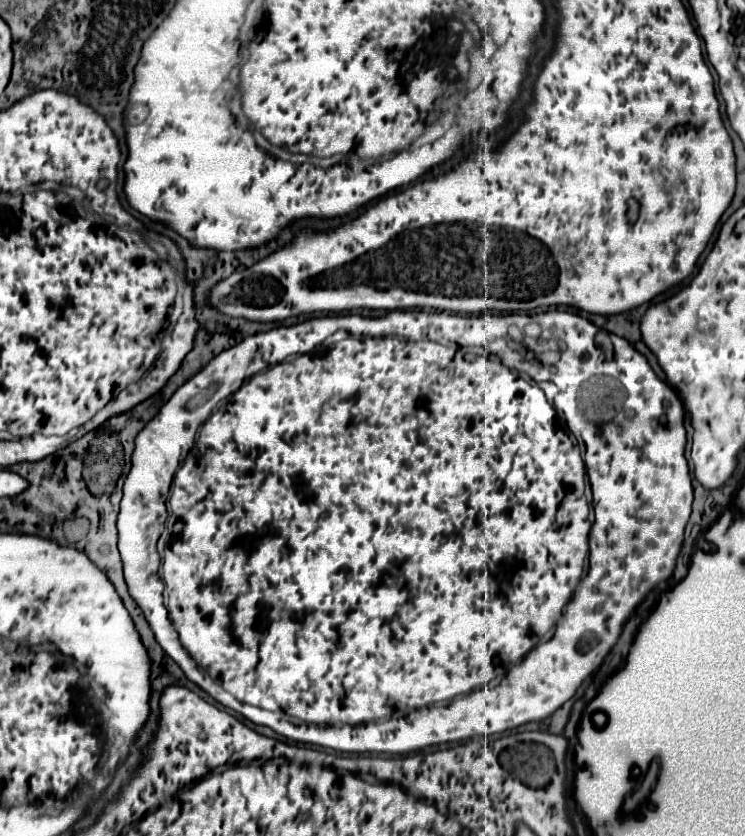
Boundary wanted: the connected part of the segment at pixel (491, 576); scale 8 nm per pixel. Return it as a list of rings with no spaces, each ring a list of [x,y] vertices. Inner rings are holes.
[[[551,309],[551,311],[545,311],[545,313],[535,313],[535,315],[515,315],[515,313],[513,313],[513,315],[495,315],[495,313],[483,313],[483,315],[467,315],[467,317],[463,317],[463,315],[451,315],[451,313],[426,313],[426,312],[423,312],[423,311],[420,311],[420,312],[417,312],[417,310],[408,310],[408,311],[404,311],[404,310],[396,310],[396,311],[391,311],[391,313],[387,313],[387,315],[383,315],[383,317],[377,317],[377,319],[371,319],[371,317],[363,317],[363,315],[333,315],[333,316],[325,316],[325,317],[321,317],[321,319],[309,319],[309,320],[306,320],[306,321],[303,321],[303,323],[297,323],[297,325],[291,325],[291,327],[277,327],[277,329],[271,329],[271,331],[265,331],[265,333],[257,333],[257,335],[251,335],[251,337],[247,337],[247,339],[243,339],[243,341],[241,341],[241,343],[237,343],[237,345],[235,345],[235,347],[229,347],[229,349],[225,349],[225,351],[221,351],[221,355],[215,355],[215,357],[213,357],[213,359],[211,359],[211,361],[209,361],[209,363],[207,363],[207,365],[205,365],[205,367],[203,367],[203,369],[201,369],[201,371],[199,371],[199,373],[197,373],[197,375],[193,375],[193,379],[189,379],[189,381],[185,381],[185,383],[183,383],[183,385],[181,385],[181,387],[179,387],[179,389],[177,389],[177,391],[175,391],[175,393],[173,393],[173,395],[171,395],[171,399],[169,399],[169,401],[167,401],[167,403],[165,403],[165,405],[163,405],[163,407],[161,407],[161,409],[159,409],[159,413],[157,413],[157,415],[155,415],[155,417],[153,417],[153,419],[151,419],[151,421],[149,421],[149,423],[147,423],[147,425],[145,425],[145,427],[143,427],[143,429],[141,429],[141,431],[139,431],[139,435],[137,435],[137,439],[135,439],[135,451],[133,451],[133,457],[131,457],[131,471],[129,471],[129,475],[127,475],[127,479],[125,479],[125,485],[123,485],[123,499],[121,499],[121,511],[119,511],[119,517],[117,517],[117,529],[119,529],[119,553],[121,553],[121,561],[123,561],[123,571],[125,571],[125,581],[127,581],[127,587],[129,587],[129,593],[131,593],[131,597],[133,597],[133,599],[135,599],[135,603],[137,603],[137,605],[139,605],[139,607],[141,607],[141,611],[143,611],[143,615],[145,615],[145,619],[147,619],[147,621],[149,621],[149,625],[151,625],[151,629],[153,629],[153,633],[155,633],[155,637],[157,637],[157,643],[159,643],[159,645],[161,645],[161,647],[163,647],[163,649],[165,649],[165,653],[167,653],[167,655],[169,655],[169,657],[171,657],[171,659],[173,659],[173,661],[175,661],[175,663],[177,663],[177,665],[179,665],[179,667],[181,667],[181,669],[183,669],[183,673],[185,673],[185,675],[187,675],[187,677],[189,677],[189,679],[191,679],[191,681],[193,681],[193,683],[197,683],[197,685],[199,685],[199,687],[201,687],[201,689],[203,689],[203,691],[207,691],[207,693],[209,693],[209,695],[211,695],[211,697],[213,697],[213,700],[214,700],[214,701],[216,701],[216,703],[219,703],[219,704],[220,704],[220,705],[222,705],[222,706],[223,706],[223,707],[224,707],[224,708],[226,708],[226,709],[228,709],[228,710],[230,710],[230,711],[232,711],[232,712],[235,712],[235,713],[241,713],[241,715],[243,715],[243,717],[245,717],[245,719],[249,719],[249,721],[253,721],[253,723],[255,723],[255,725],[265,725],[265,727],[271,727],[271,729],[273,729],[273,731],[275,731],[275,733],[279,733],[279,735],[283,735],[283,737],[287,737],[287,739],[291,739],[291,741],[299,741],[299,743],[311,743],[311,745],[319,745],[319,746],[321,746],[321,747],[325,747],[325,748],[329,748],[329,749],[333,749],[333,750],[335,750],[335,751],[343,751],[343,753],[393,753],[393,755],[403,755],[403,753],[411,753],[411,751],[419,751],[419,749],[423,749],[423,747],[429,747],[429,745],[440,745],[440,744],[441,744],[441,743],[451,743],[451,741],[464,741],[464,740],[468,740],[468,739],[471,739],[471,738],[474,738],[474,737],[479,737],[479,735],[483,735],[483,737],[489,737],[489,735],[495,735],[495,733],[503,733],[503,731],[507,731],[507,729],[513,729],[513,727],[519,727],[519,725],[523,725],[523,723],[529,723],[529,721],[541,721],[541,719],[545,719],[545,717],[549,717],[549,715],[551,715],[551,713],[553,713],[553,711],[555,711],[555,709],[559,709],[559,707],[561,707],[561,705],[563,705],[563,703],[565,703],[565,701],[567,701],[567,699],[571,699],[571,697],[573,697],[573,695],[575,695],[575,691],[577,691],[577,687],[579,687],[579,685],[581,685],[581,683],[583,683],[583,679],[585,679],[585,677],[587,677],[587,675],[591,675],[591,673],[593,673],[593,671],[595,671],[595,669],[597,669],[597,667],[599,667],[599,665],[601,665],[601,661],[603,661],[603,657],[605,657],[605,655],[607,655],[607,653],[609,653],[609,649],[611,649],[611,645],[613,645],[613,643],[615,643],[615,641],[617,641],[617,637],[619,637],[619,633],[621,633],[621,627],[623,627],[623,623],[625,623],[625,621],[627,621],[627,617],[629,617],[629,615],[631,615],[631,611],[633,611],[633,609],[635,609],[635,607],[637,607],[637,603],[639,603],[639,601],[643,601],[643,597],[645,597],[645,595],[647,595],[647,593],[649,593],[649,591],[651,591],[651,589],[653,589],[653,585],[657,585],[657,583],[661,583],[661,581],[665,581],[665,579],[667,579],[667,577],[669,577],[669,575],[671,575],[671,573],[673,573],[673,567],[675,567],[675,561],[677,561],[677,555],[679,555],[679,551],[681,551],[681,543],[683,543],[683,531],[685,531],[685,525],[687,525],[687,521],[689,521],[689,515],[691,515],[691,503],[693,503],[693,487],[691,487],[691,477],[689,477],[689,467],[687,467],[687,459],[685,459],[685,441],[687,441],[687,431],[685,431],[685,423],[683,423],[683,405],[681,405],[681,401],[679,401],[679,397],[677,397],[677,393],[675,393],[675,391],[673,391],[673,389],[671,389],[671,387],[669,387],[669,385],[665,385],[665,383],[663,383],[663,381],[659,381],[659,379],[657,379],[657,375],[655,375],[655,373],[653,373],[653,369],[651,369],[651,365],[649,365],[649,363],[647,363],[647,359],[645,359],[645,357],[643,357],[643,355],[641,355],[641,353],[639,353],[639,351],[637,351],[637,349],[635,349],[635,347],[633,347],[633,345],[631,345],[631,343],[629,343],[629,341],[627,341],[627,339],[623,339],[623,337],[619,337],[619,335],[615,335],[615,333],[609,333],[609,339],[611,339],[611,351],[613,351],[613,353],[611,353],[611,357],[607,357],[607,359],[605,359],[605,351],[603,351],[603,349],[601,349],[601,347],[599,347],[599,345],[597,345],[597,335],[599,335],[599,333],[601,333],[601,331],[603,331],[603,329],[599,329],[599,327],[595,327],[595,325],[593,325],[593,323],[591,323],[591,321],[587,321],[587,319],[585,319],[585,317],[579,317],[579,315],[577,315],[577,313],[571,313],[571,311],[561,311],[561,309]],[[339,329],[343,329],[343,331],[349,331],[349,333],[353,333],[353,335],[363,335],[363,337],[349,337],[349,339],[343,339],[343,341],[339,341],[339,343],[333,343],[333,345],[325,345],[325,341],[327,341],[327,337],[329,337],[329,335],[333,335],[333,333],[335,333],[335,331],[339,331]],[[615,379],[617,379],[617,381],[619,381],[619,383],[621,383],[621,385],[623,385],[623,387],[625,387],[625,391],[627,391],[627,399],[625,399],[625,403],[623,403],[623,411],[615,411],[615,409],[619,409],[619,385],[617,385],[617,381],[615,381]],[[593,411],[613,411],[613,413],[615,413],[615,415],[605,415],[605,423],[601,423],[601,421],[603,421],[603,415],[595,415],[595,413],[593,413]],[[573,435],[577,435],[577,437],[581,437],[581,439],[583,439],[583,441],[585,441],[585,449],[587,449],[587,451],[585,451],[585,461],[584,461],[584,459],[583,459],[583,457],[582,457],[582,454],[581,454],[581,451],[580,451],[580,448],[579,448],[579,445],[575,445],[575,437],[573,437]],[[585,465],[587,465],[587,477],[589,477],[589,483],[591,483],[591,489],[593,489],[593,509],[595,509],[595,523],[593,523],[593,527],[591,527],[591,523],[590,523],[590,522],[589,522],[589,520],[588,520],[588,515],[589,515],[589,509],[590,509],[590,505],[589,505],[589,503],[588,503],[588,501],[587,501],[587,499],[586,499],[586,497],[585,497],[585,493],[584,493],[584,491],[585,491],[585,478],[586,478],[586,466],[585,466]],[[169,491],[171,491],[171,495],[169,495],[169,505],[171,505],[171,509],[173,509],[173,511],[171,511],[171,513],[173,513],[173,515],[171,515],[171,519],[169,519],[169,521],[167,521],[167,507],[166,507],[166,499],[167,499],[167,496],[168,496],[168,494],[169,494]],[[166,521],[167,521],[167,527],[169,527],[169,533],[171,533],[171,537],[175,537],[175,539],[173,539],[173,543],[171,543],[171,545],[169,545],[169,547],[167,547],[167,551],[165,551],[165,559],[163,559],[163,579],[161,579],[161,577],[160,577],[160,575],[159,575],[159,569],[160,569],[160,565],[161,565],[161,558],[160,558],[160,555],[159,555],[159,553],[157,553],[157,541],[159,541],[159,537],[161,537],[161,534],[162,534],[162,533],[163,533],[163,531],[164,531],[164,529],[165,529],[165,522],[166,522]],[[588,550],[589,550],[589,551],[591,551],[591,553],[589,553],[589,571],[587,571],[587,575],[585,575],[585,577],[583,577],[583,579],[581,579],[581,575],[582,575],[582,572],[583,572],[583,566],[584,566],[584,559],[585,559],[585,558],[586,558],[586,556],[587,556],[587,553],[588,553]],[[161,591],[163,591],[163,593],[165,593],[165,591],[167,591],[167,595],[169,595],[169,605],[165,605],[165,603],[163,603],[163,595],[161,595]],[[555,623],[557,623],[557,629],[555,629],[555,633],[553,633],[553,637],[551,637],[551,639],[549,639],[549,641],[545,641],[545,643],[543,643],[543,645],[541,645],[541,641],[543,641],[543,637],[545,637],[545,635],[547,635],[547,633],[549,633],[549,629],[551,629],[551,627],[553,627],[553,625],[555,625]]]

